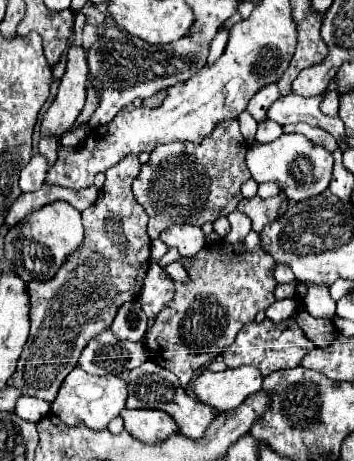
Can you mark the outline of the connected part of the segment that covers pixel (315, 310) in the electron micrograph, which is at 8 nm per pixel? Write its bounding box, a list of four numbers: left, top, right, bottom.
[304,283,336,319]

